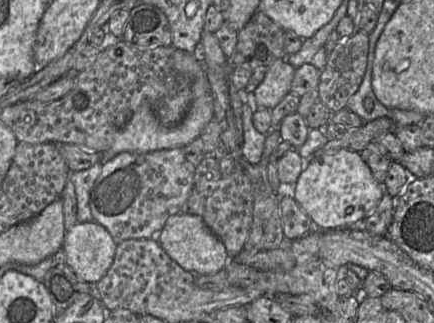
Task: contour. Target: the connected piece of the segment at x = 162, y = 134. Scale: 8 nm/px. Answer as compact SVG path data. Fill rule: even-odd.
M176 49L173 52L174 67L184 76L186 76L191 84L192 102L190 108L183 120L173 127L163 126L156 117L154 110L149 101L143 101L139 108L132 114L131 118L125 126L116 133L112 145L101 153L101 162L106 162L122 152L145 153L163 149L183 148L198 138L204 127L214 118L214 99L211 92L211 87L207 78L206 67L199 62L192 53L185 50Z

